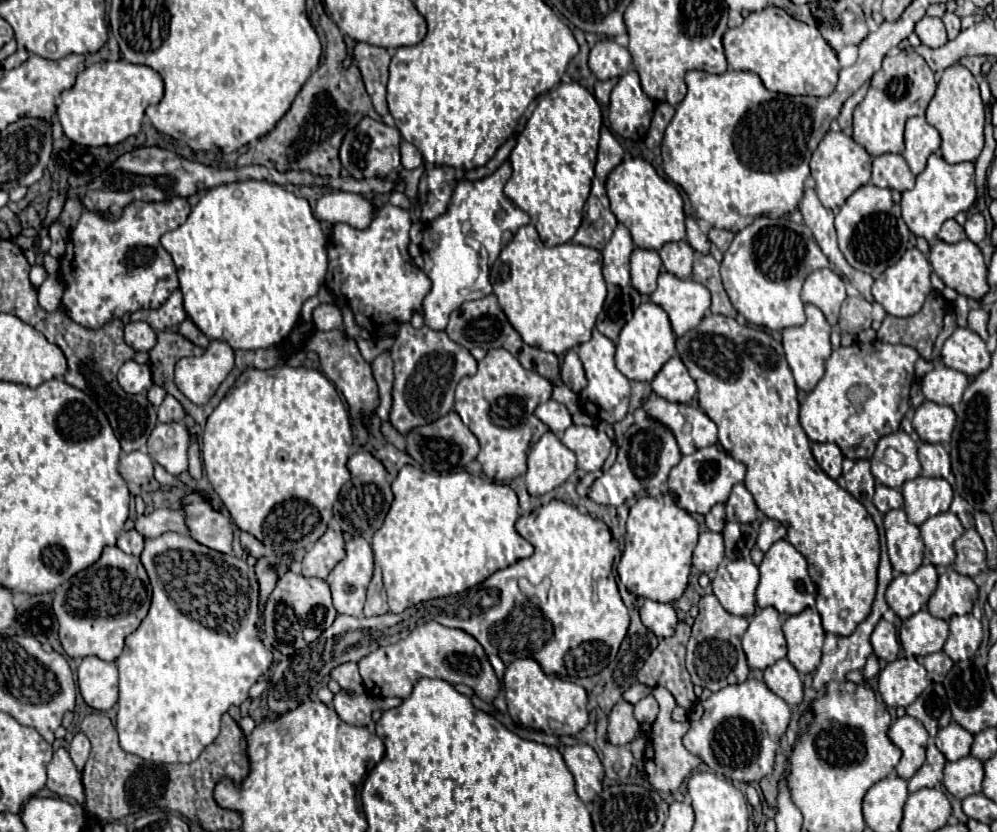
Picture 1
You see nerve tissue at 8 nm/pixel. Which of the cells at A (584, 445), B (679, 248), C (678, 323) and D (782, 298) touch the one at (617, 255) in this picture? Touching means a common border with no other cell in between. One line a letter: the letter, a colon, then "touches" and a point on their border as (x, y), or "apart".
A: apart
B: apart
C: apart
D: apart

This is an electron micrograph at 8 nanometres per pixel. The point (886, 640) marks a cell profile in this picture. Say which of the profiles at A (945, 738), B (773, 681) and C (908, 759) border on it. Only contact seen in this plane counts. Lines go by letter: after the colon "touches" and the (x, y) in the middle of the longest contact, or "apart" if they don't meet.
A: apart
B: apart
C: apart

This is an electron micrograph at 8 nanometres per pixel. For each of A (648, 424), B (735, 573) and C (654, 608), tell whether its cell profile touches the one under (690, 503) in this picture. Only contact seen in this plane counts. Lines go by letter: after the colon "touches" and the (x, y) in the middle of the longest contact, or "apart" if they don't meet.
A: touches (674, 465)
B: apart
C: apart

